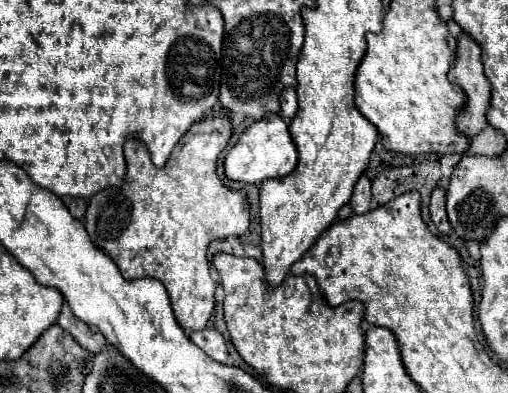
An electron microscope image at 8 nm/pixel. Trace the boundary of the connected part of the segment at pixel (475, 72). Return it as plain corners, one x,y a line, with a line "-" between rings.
461,35
457,41
457,59
453,69
449,71
449,81
459,85
465,91
465,105
463,109
457,113
457,131
461,131
461,135
465,135
467,139
473,139
477,133
481,133
487,127
487,119
485,113
489,109
491,103
491,83
489,79
483,75
483,63
481,63
481,47
469,37
469,35

